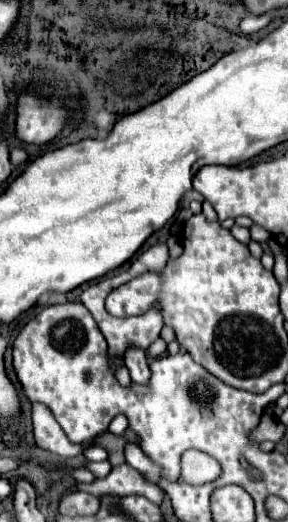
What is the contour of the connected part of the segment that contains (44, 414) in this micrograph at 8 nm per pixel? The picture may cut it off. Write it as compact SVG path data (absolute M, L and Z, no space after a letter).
M34 404L32 406L32 422L34 440L38 447L54 452L58 456L64 458L72 458L72 456L80 456L82 450L94 442L86 442L86 444L72 444L66 434L62 432L62 428L58 426L58 422L54 420L52 412L46 406Z

